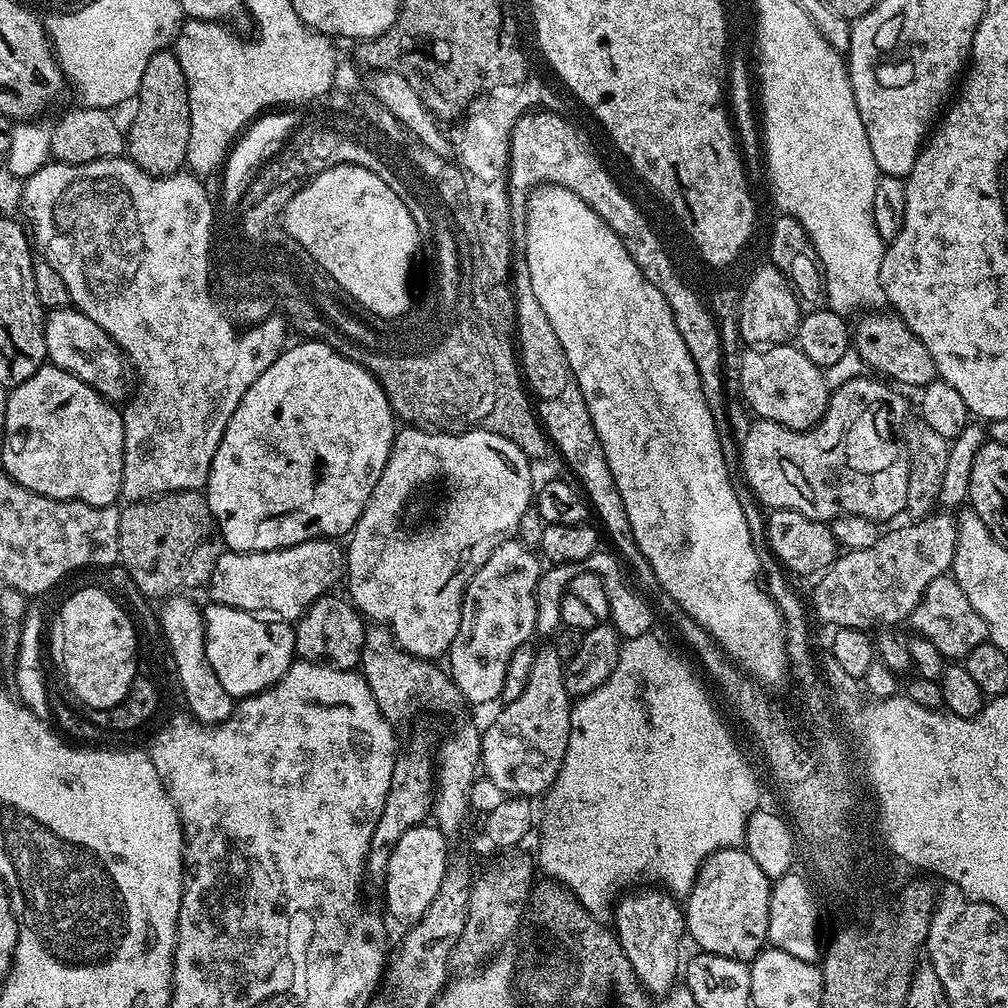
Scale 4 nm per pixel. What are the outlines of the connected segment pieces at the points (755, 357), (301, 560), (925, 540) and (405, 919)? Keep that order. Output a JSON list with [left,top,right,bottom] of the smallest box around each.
[[739,343,830,432],[206,539,346,622],[811,510,958,630],[382,822,450,926]]

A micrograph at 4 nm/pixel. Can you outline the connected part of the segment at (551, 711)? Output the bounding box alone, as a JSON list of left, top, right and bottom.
[481,642,572,797]

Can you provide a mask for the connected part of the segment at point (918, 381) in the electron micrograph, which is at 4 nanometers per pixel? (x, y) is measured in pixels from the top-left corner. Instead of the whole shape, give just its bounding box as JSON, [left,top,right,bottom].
[854,311,938,390]

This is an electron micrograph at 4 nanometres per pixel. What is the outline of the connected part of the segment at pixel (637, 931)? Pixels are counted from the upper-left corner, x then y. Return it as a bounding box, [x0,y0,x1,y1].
[614,886,686,997]

